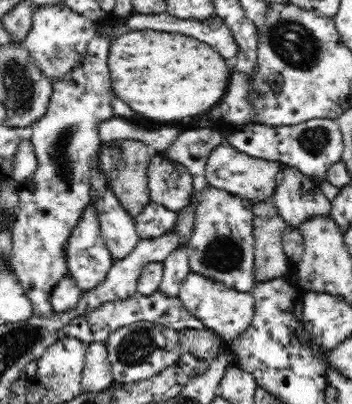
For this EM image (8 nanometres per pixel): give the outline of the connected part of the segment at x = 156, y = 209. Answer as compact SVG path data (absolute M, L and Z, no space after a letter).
M150 202L134 217L134 221L141 239L161 238L171 232L171 229L176 229L178 214L160 204Z

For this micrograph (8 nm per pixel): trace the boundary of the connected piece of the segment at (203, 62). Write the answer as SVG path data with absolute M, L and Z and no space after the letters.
M131 30L114 38L108 54L112 90L148 120L182 120L214 108L230 82L226 59L210 45L185 34Z

